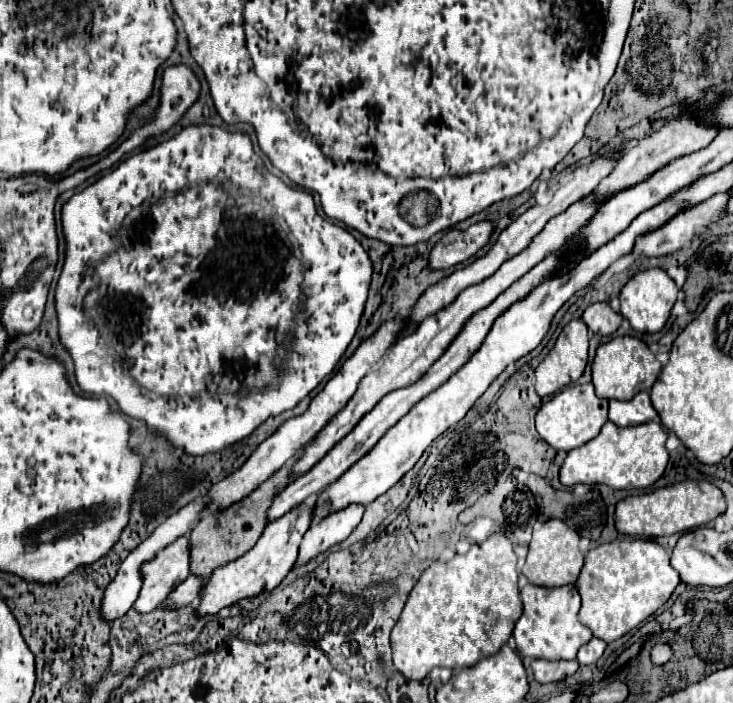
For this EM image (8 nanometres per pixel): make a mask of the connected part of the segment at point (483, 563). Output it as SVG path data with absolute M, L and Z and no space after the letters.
M495 533L479 545L471 545L465 555L455 555L451 561L435 561L427 567L411 589L409 599L401 611L399 621L391 631L391 649L395 669L411 681L421 681L433 667L465 669L475 665L479 659L495 655L511 637L511 629L519 619L519 587L517 587L517 557L513 553L511 541Z

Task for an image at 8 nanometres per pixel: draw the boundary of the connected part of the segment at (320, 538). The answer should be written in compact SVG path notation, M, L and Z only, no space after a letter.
M351 505L351 509L343 509L343 513L335 513L335 517L327 517L327 521L319 521L319 525L311 525L311 529L303 535L299 545L299 555L293 567L307 565L319 553L325 553L333 545L345 541L351 531L359 525L363 517L363 505Z

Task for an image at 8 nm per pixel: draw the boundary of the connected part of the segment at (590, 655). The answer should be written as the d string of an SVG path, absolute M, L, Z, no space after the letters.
M591 639L589 643L585 643L579 653L577 653L577 661L579 665L591 665L591 663L597 663L597 659L603 655L607 643L601 641L601 639Z

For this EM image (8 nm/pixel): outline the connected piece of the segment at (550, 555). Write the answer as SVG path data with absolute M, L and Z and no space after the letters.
M549 519L539 531L533 531L527 561L521 573L529 579L529 583L541 587L573 585L583 567L583 553L579 551L577 545L579 545L579 535L573 529L569 529L561 519Z

